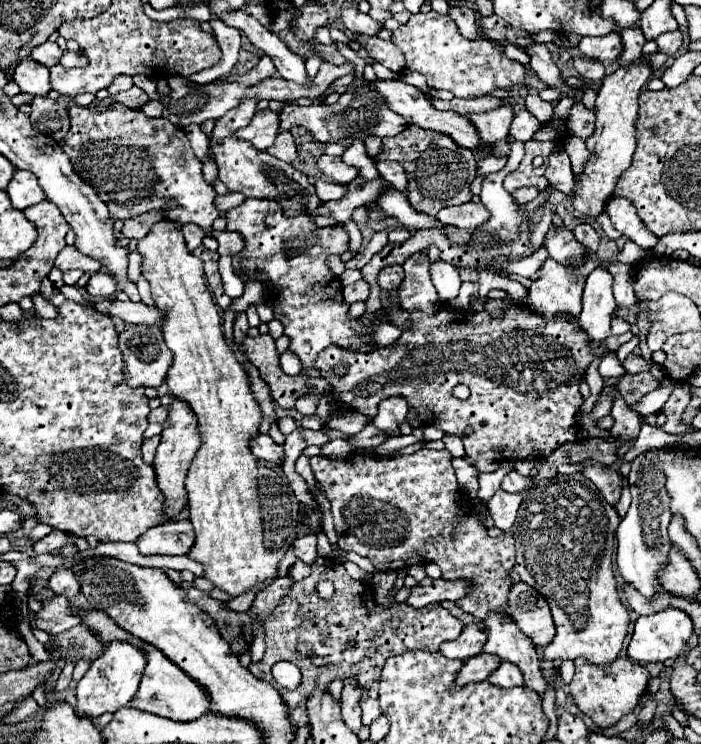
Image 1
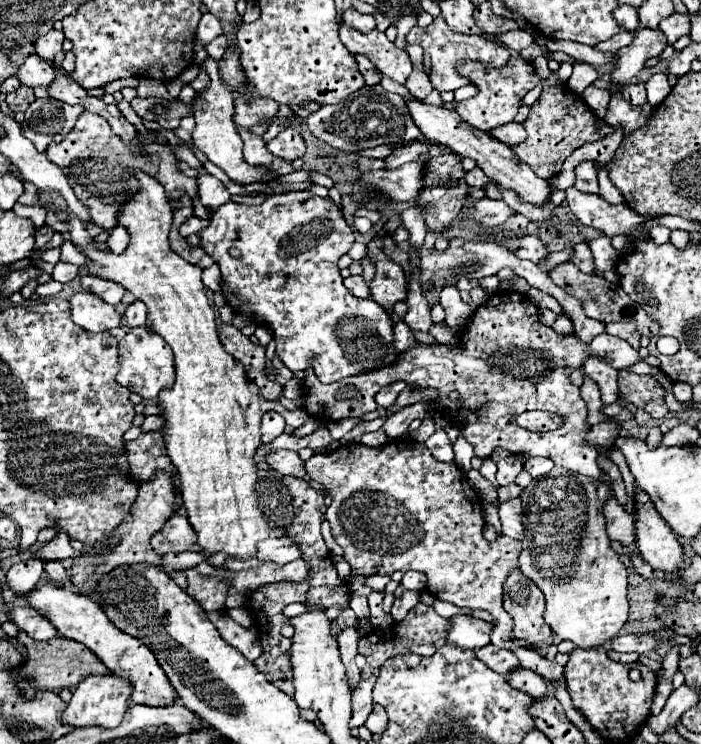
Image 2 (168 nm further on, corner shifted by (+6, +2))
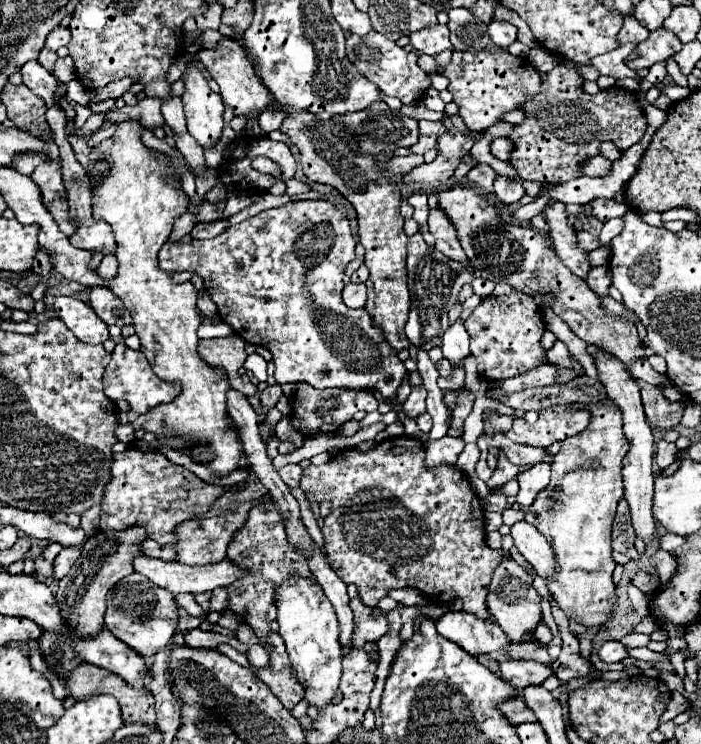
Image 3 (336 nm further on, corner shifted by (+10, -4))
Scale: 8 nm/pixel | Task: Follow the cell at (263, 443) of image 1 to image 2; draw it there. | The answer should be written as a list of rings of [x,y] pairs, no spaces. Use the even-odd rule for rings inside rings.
[[[291,450],[269,452],[269,454],[265,454],[265,462],[281,474],[289,474],[289,476],[295,476],[295,478],[305,478],[305,466],[301,464],[301,458],[299,458],[297,452],[291,452]]]

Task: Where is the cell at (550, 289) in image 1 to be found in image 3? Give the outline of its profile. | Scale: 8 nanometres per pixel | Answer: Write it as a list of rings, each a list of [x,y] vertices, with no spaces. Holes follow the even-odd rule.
[[[555,342],[555,346],[547,352],[547,364],[553,364],[553,366],[561,366],[561,368],[569,368],[571,366],[571,356],[565,348],[563,342]]]

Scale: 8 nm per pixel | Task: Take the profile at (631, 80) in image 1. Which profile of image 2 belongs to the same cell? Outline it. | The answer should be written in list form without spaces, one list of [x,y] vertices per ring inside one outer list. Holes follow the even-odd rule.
[[[637,30],[629,46],[617,52],[615,68],[611,72],[611,94],[617,94],[621,86],[629,84],[643,68],[651,56],[659,56],[667,46],[665,36],[659,30]]]

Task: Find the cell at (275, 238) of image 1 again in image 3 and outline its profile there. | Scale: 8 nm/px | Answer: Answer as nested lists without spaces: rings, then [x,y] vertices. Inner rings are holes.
[[[305,200],[305,202],[289,202],[285,206],[279,208],[271,208],[271,210],[263,210],[257,216],[231,226],[229,230],[225,230],[225,234],[219,234],[217,238],[211,240],[197,240],[197,242],[189,242],[189,244],[179,244],[179,242],[167,242],[161,252],[159,252],[159,268],[165,272],[193,272],[197,274],[203,284],[205,290],[209,292],[211,300],[217,306],[217,312],[221,316],[221,320],[225,324],[229,324],[243,340],[251,342],[251,344],[261,344],[267,350],[271,350],[273,354],[273,364],[275,364],[275,380],[277,384],[287,384],[287,382],[307,382],[317,390],[325,390],[327,388],[347,388],[347,389],[373,389],[379,390],[383,394],[383,398],[391,398],[397,394],[397,388],[403,380],[403,372],[405,366],[403,362],[397,358],[395,350],[381,338],[381,330],[377,330],[377,326],[373,326],[373,320],[369,318],[369,314],[365,310],[351,310],[343,304],[341,292],[343,292],[343,276],[345,276],[345,266],[355,258],[355,240],[351,236],[349,230],[349,220],[329,202],[325,200]]]

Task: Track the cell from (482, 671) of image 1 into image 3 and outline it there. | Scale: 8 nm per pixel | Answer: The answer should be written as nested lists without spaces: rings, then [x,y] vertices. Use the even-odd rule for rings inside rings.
[[[507,660],[501,662],[501,674],[503,680],[507,680],[515,688],[527,688],[527,686],[539,686],[549,676],[553,676],[553,668],[547,664],[539,664],[535,660]]]

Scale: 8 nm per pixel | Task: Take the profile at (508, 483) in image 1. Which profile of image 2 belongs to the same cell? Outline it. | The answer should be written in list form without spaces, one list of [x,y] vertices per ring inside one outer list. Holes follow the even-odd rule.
[[[511,456],[507,460],[497,462],[497,468],[499,468],[497,470],[497,482],[499,482],[499,486],[511,484],[515,480],[515,476],[519,474],[521,466],[523,466],[523,458],[519,458],[519,456]]]

